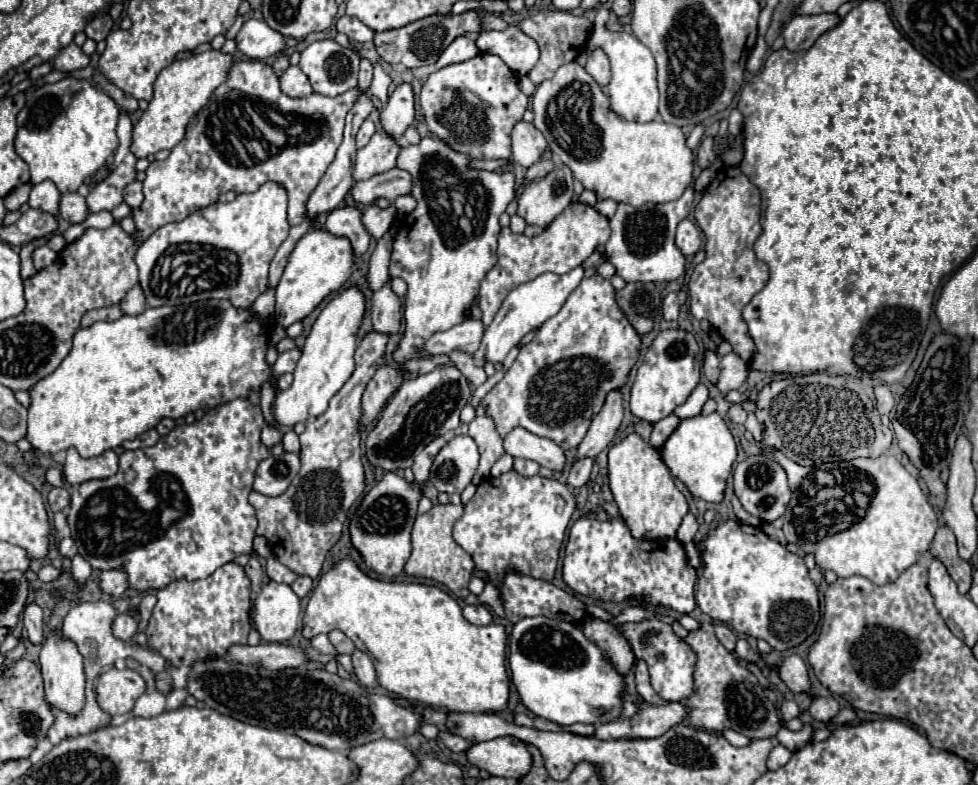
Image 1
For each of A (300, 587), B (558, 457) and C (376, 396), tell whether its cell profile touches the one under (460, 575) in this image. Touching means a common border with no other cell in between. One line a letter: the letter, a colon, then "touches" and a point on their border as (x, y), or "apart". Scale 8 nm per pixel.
A: apart
B: apart
C: apart

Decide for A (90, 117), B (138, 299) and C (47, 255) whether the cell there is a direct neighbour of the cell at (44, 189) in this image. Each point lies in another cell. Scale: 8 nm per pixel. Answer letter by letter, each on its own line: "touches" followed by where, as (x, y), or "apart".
A: touches (52, 182)
B: apart
C: apart

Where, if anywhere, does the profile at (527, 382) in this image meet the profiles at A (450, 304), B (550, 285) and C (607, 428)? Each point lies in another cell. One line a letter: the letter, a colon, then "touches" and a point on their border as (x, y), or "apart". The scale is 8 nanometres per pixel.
A: apart
B: touches (560, 307)
C: touches (598, 412)

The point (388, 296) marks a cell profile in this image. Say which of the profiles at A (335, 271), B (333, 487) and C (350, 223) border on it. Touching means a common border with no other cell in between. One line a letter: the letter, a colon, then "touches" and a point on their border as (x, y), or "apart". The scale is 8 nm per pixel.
A: apart
B: touches (382, 332)
C: apart

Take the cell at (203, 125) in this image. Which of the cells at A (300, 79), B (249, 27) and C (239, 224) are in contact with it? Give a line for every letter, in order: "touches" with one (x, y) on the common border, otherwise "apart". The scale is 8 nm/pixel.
A: touches (291, 96)
B: touches (260, 60)
C: touches (280, 186)

